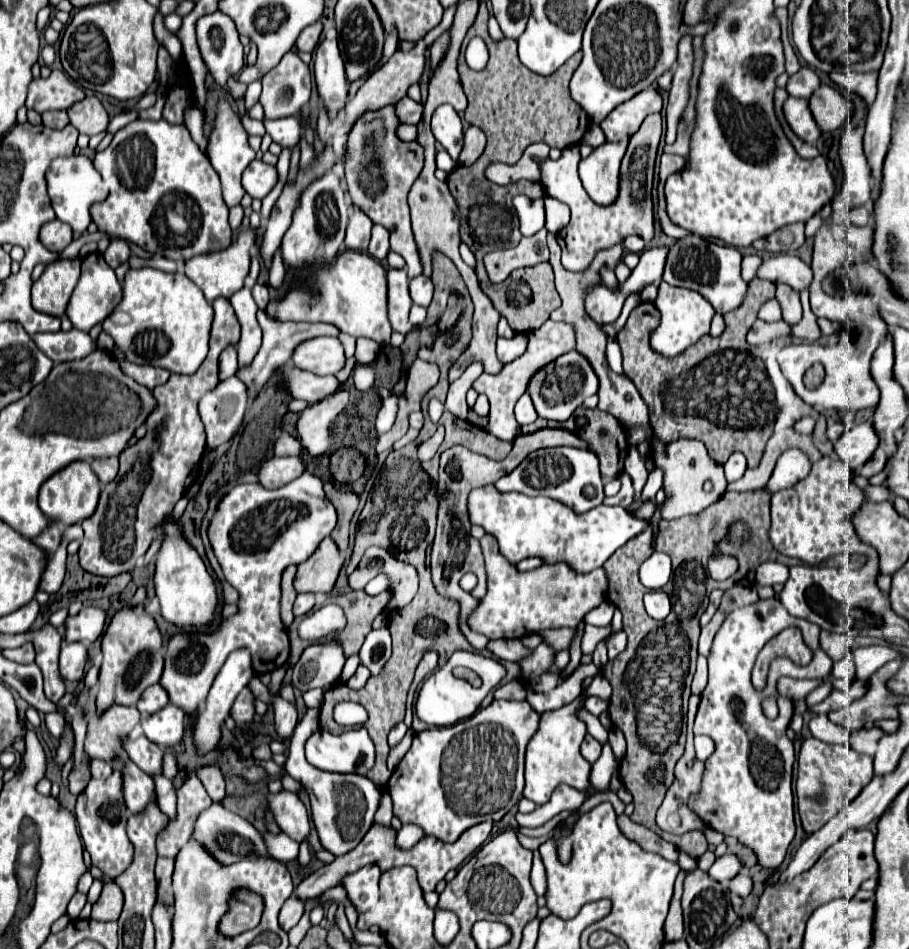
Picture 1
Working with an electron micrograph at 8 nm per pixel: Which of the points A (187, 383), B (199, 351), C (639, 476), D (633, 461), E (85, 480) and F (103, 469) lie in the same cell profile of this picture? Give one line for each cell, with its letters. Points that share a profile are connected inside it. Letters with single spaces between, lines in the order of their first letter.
A
B
C D
E
F

